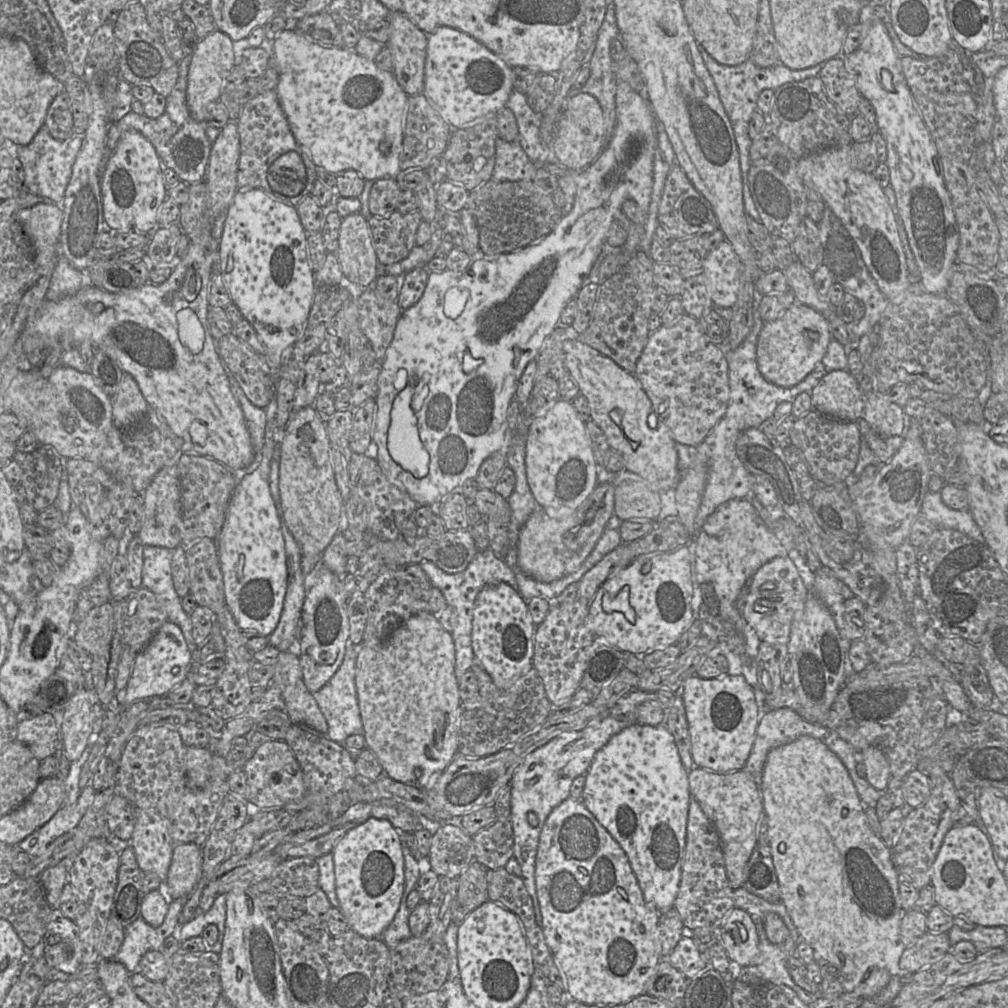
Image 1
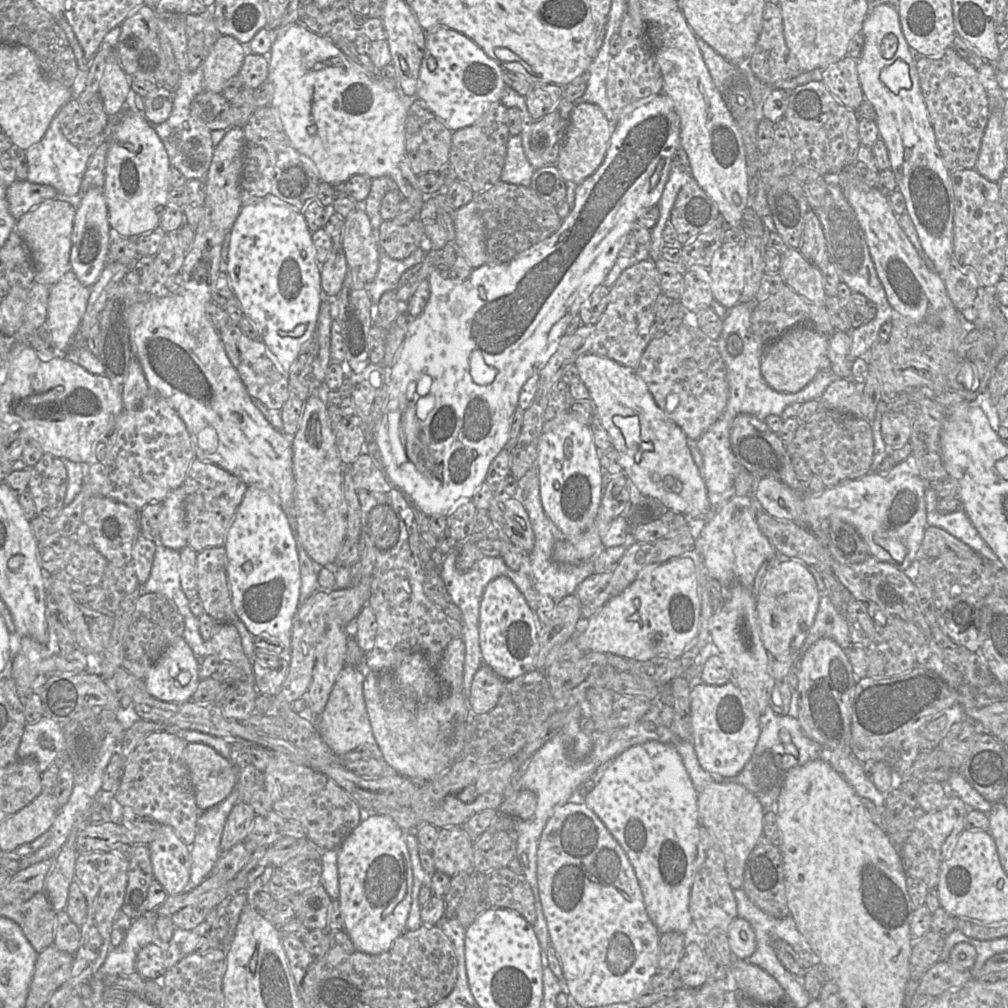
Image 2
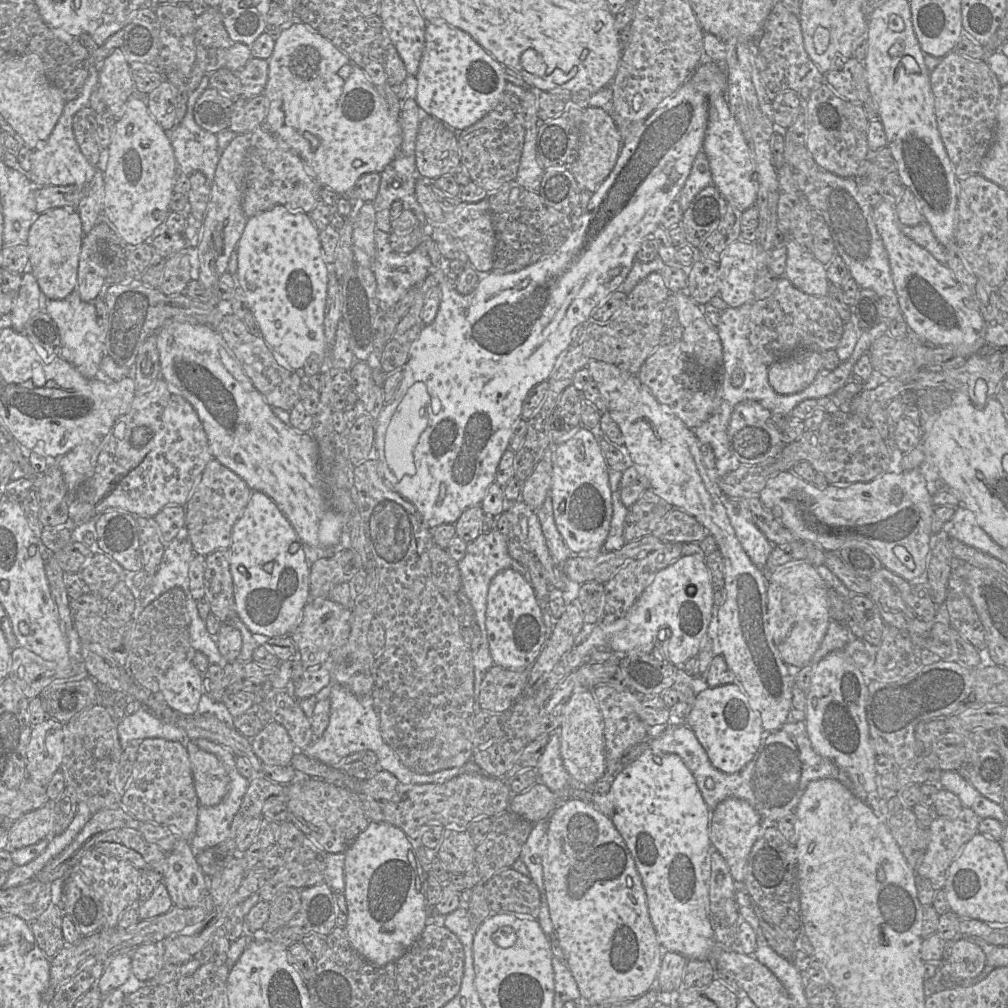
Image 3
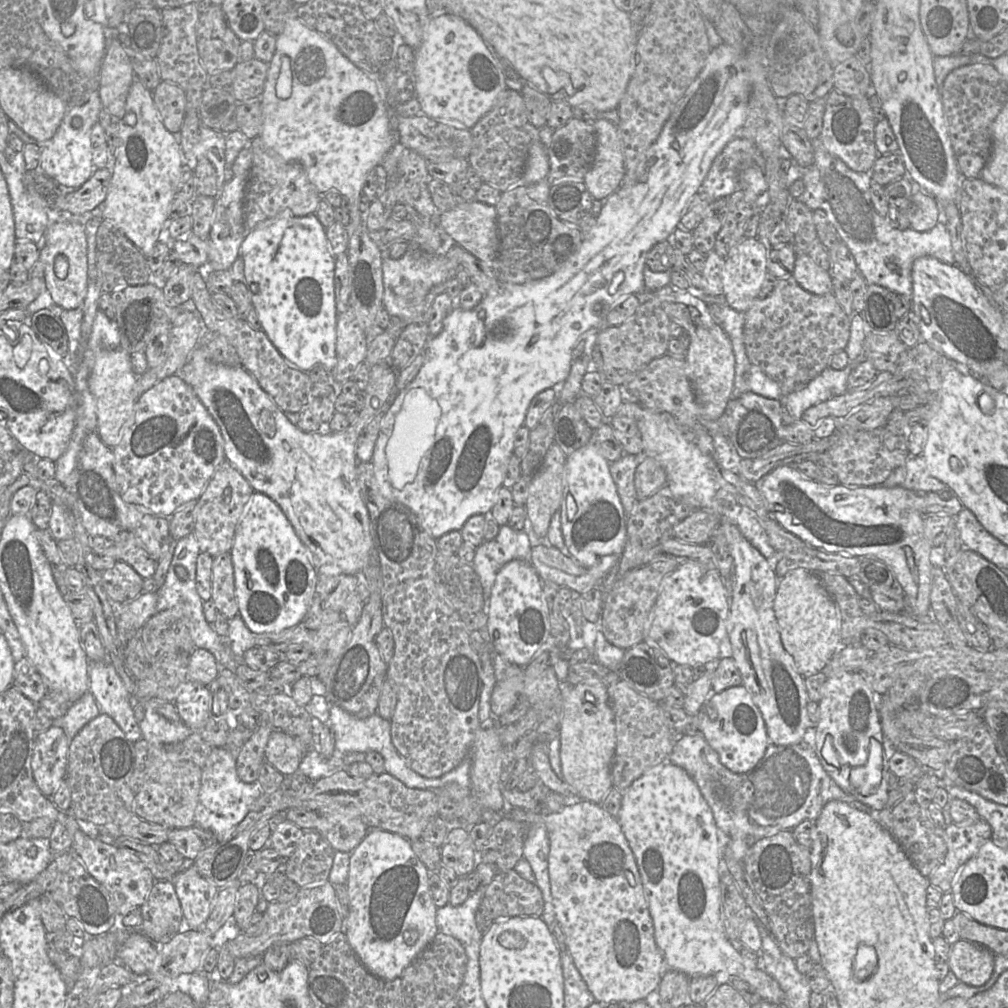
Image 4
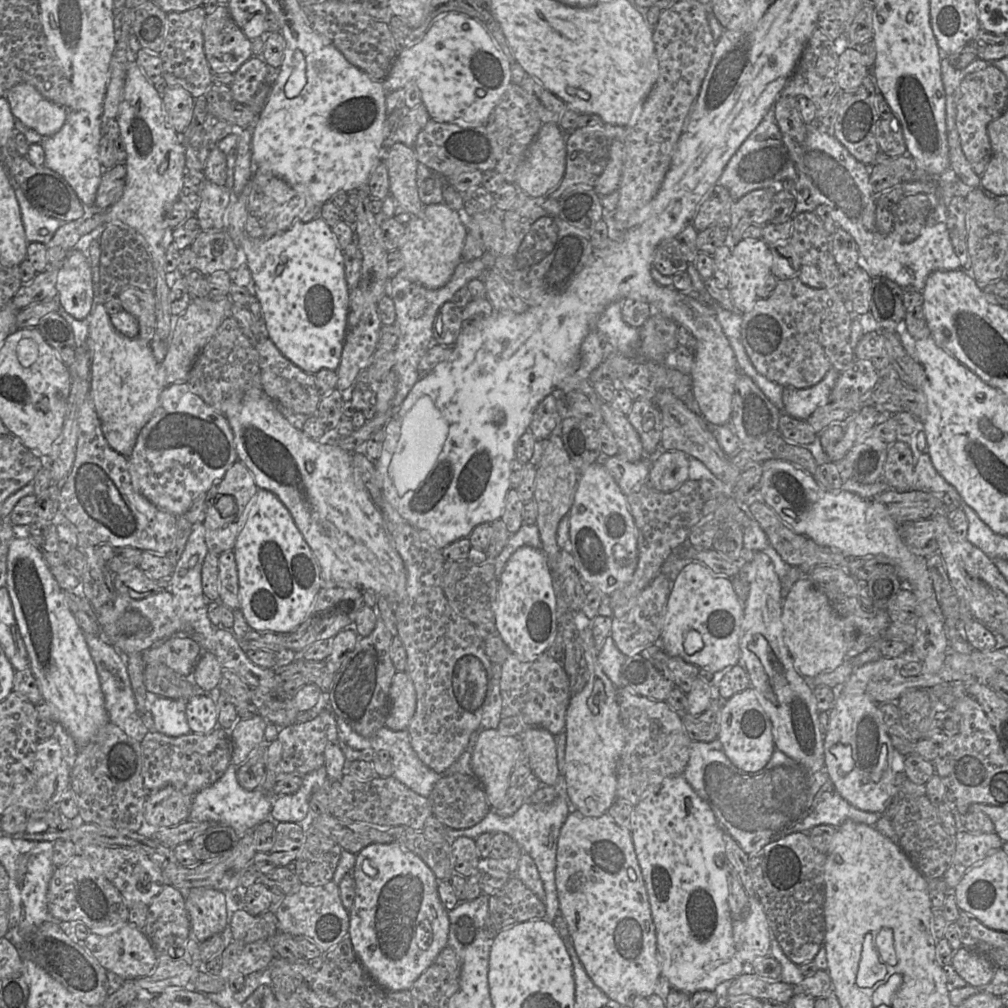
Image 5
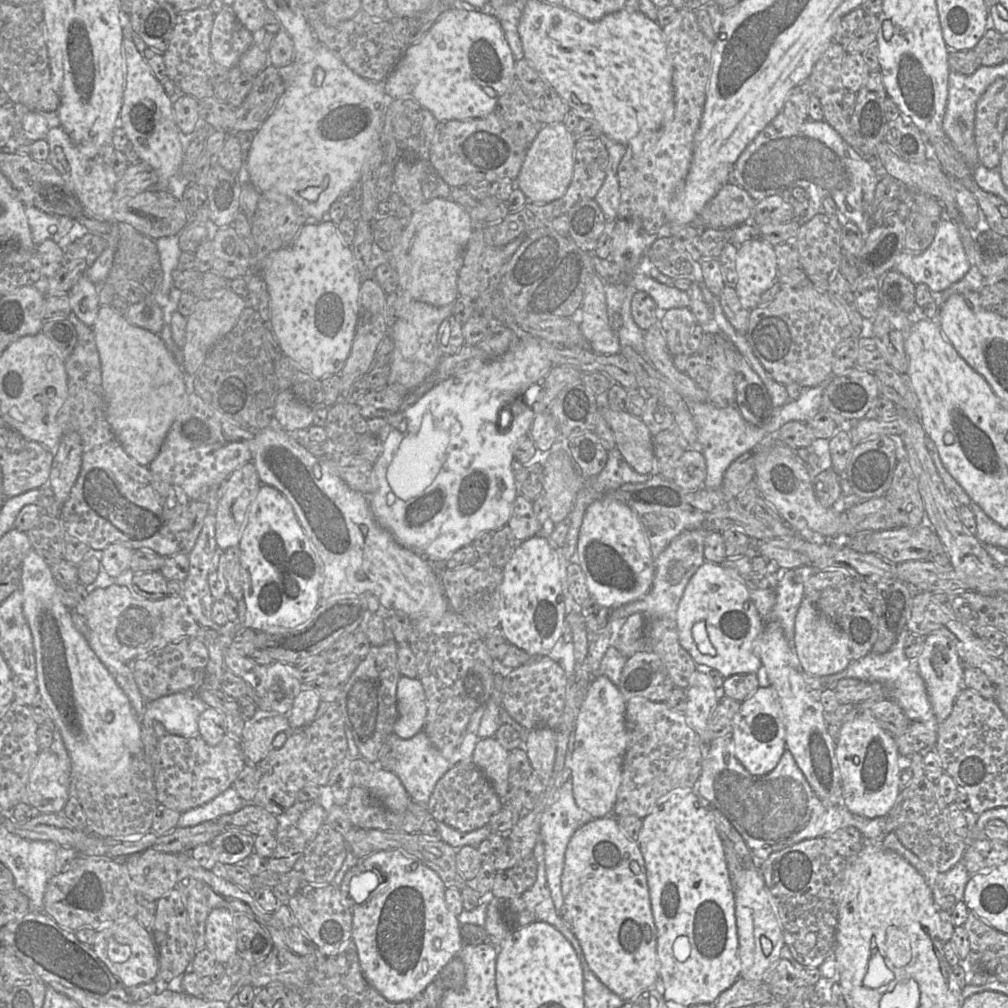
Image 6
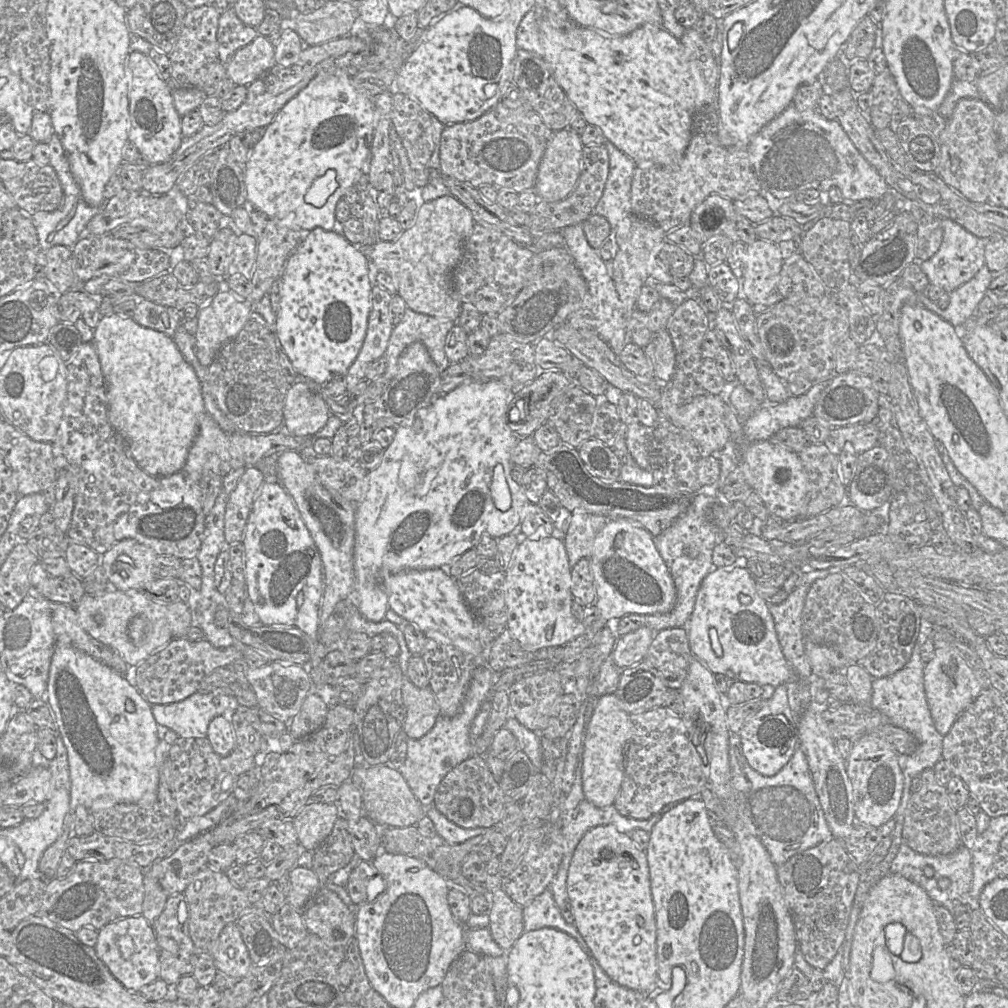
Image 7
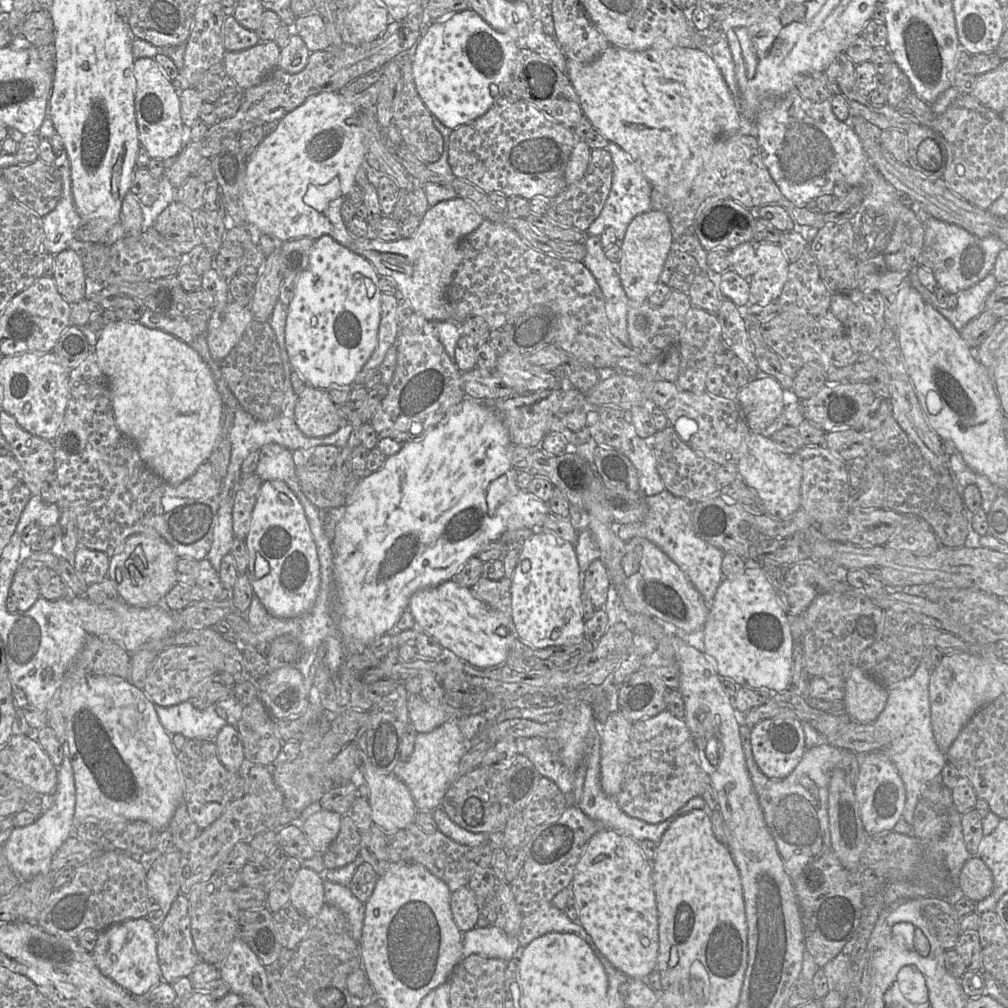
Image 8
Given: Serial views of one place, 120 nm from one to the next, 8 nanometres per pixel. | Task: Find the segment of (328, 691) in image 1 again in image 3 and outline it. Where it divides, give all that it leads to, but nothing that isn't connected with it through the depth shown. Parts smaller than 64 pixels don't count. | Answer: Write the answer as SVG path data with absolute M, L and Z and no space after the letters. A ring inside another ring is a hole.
M333 683L329 699L330 717L326 730L322 736L316 737L307 748L302 750L315 760L329 766L342 767L342 762L348 755L371 750L378 757L379 769L390 772L403 784L444 783L461 774L487 774L472 759L462 767L444 769L430 774L416 773L405 766L395 751L384 741L371 695L359 697L347 688Z

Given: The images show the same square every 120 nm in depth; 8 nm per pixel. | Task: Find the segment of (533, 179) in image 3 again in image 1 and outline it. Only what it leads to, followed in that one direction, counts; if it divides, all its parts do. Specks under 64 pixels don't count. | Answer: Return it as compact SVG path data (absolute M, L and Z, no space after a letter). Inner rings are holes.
M496 140L495 166L491 180L532 181L537 166L528 158L518 140Z

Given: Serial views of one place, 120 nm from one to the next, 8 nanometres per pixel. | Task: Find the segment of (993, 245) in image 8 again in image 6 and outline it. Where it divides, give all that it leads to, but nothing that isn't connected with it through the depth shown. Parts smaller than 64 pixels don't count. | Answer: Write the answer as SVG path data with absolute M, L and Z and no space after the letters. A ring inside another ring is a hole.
M945 214L937 228L935 237L930 246L923 252L907 252L904 250L898 257L894 269L909 278L914 284L926 284L931 291L941 293L952 284L961 280L969 271L968 261L959 229L956 223Z

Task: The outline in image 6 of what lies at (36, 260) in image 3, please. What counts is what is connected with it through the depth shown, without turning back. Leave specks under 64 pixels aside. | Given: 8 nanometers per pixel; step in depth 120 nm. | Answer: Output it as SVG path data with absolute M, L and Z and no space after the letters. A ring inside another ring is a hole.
M82 275L68 294L72 312L80 321L92 328L100 307L97 286Z

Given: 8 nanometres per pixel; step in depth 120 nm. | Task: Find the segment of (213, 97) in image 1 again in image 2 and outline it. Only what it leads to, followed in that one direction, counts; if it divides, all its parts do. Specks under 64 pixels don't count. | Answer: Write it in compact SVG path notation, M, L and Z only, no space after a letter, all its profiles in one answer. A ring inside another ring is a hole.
M220 35L201 65L203 90L221 94L226 81L238 75L245 56L244 48L238 40Z

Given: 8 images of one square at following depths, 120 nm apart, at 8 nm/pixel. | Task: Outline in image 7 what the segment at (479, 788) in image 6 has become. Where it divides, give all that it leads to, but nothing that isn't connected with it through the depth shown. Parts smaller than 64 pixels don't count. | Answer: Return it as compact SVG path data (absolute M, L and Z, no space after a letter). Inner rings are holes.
M472 756L453 768L439 784L433 806L456 825L466 828L497 826L503 817L505 800L498 781L484 757Z

